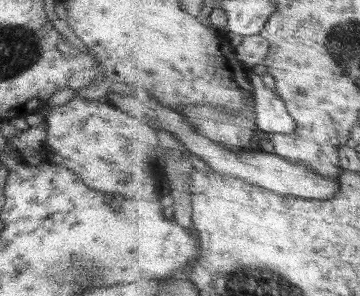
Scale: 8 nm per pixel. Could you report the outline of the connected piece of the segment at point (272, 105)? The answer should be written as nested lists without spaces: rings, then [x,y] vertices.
[[[254,76],[252,81],[256,89],[259,128],[270,134],[295,133],[298,130],[298,121],[290,113],[284,98],[277,91],[268,89],[262,77]]]

